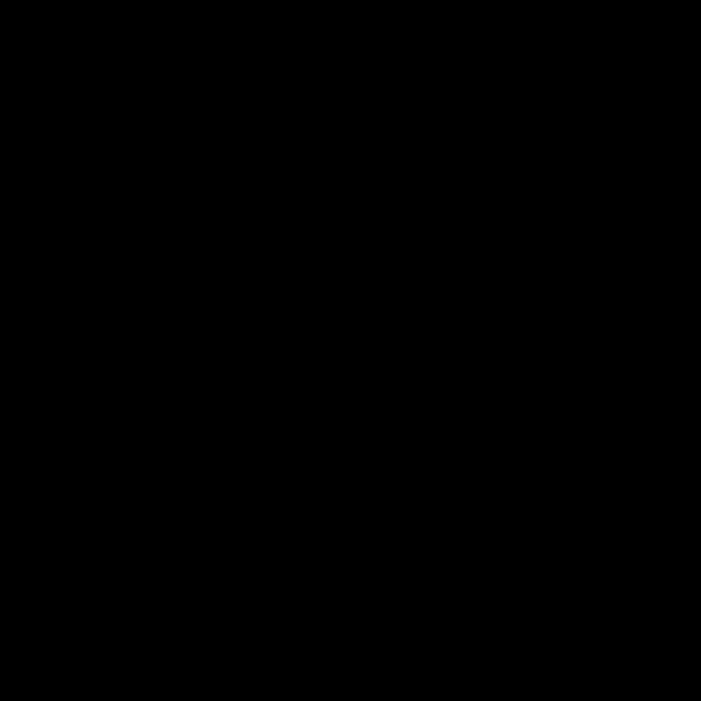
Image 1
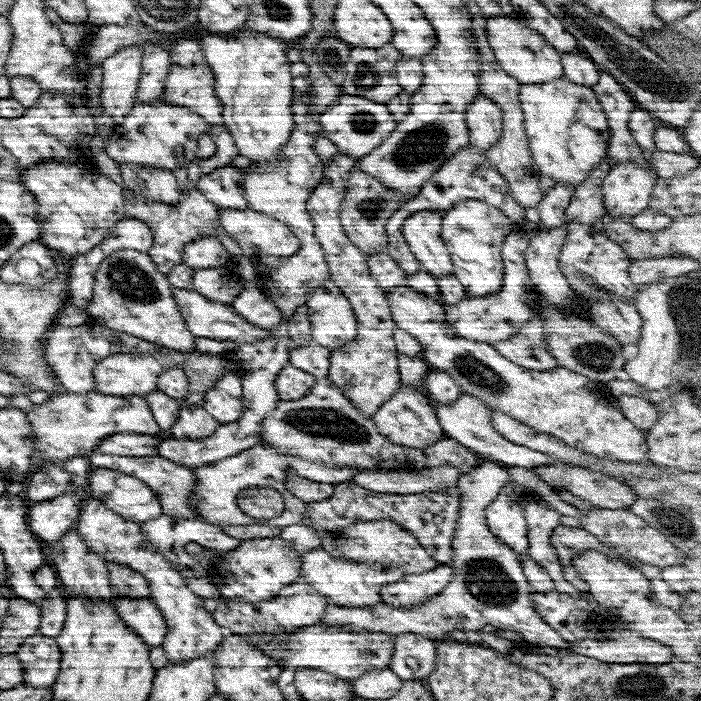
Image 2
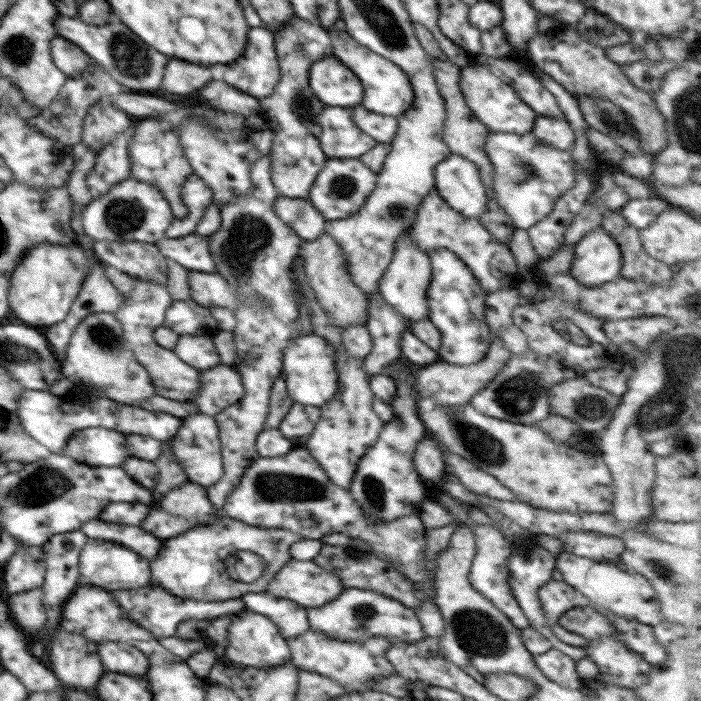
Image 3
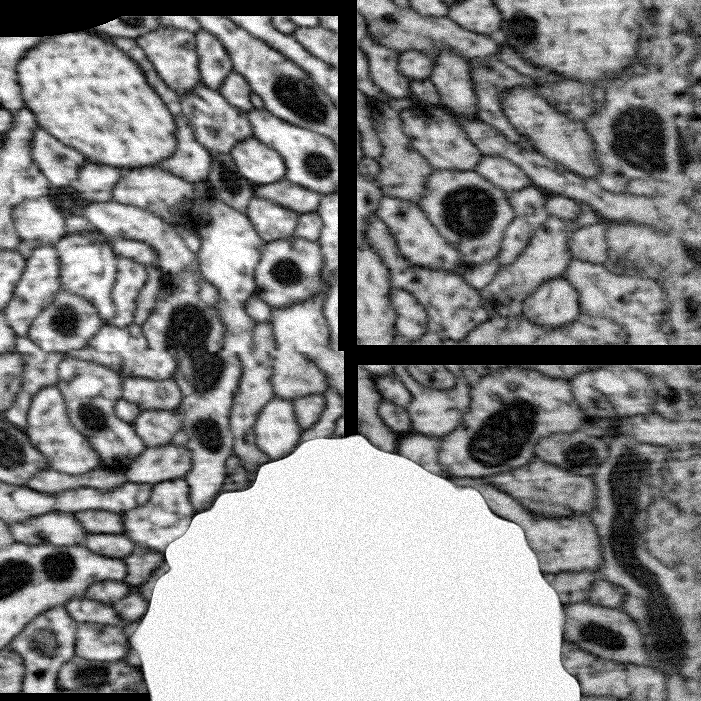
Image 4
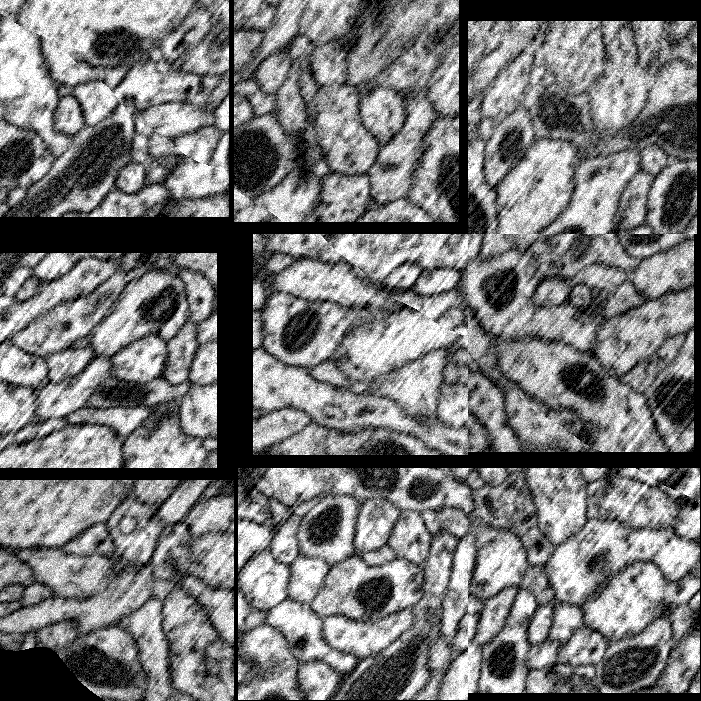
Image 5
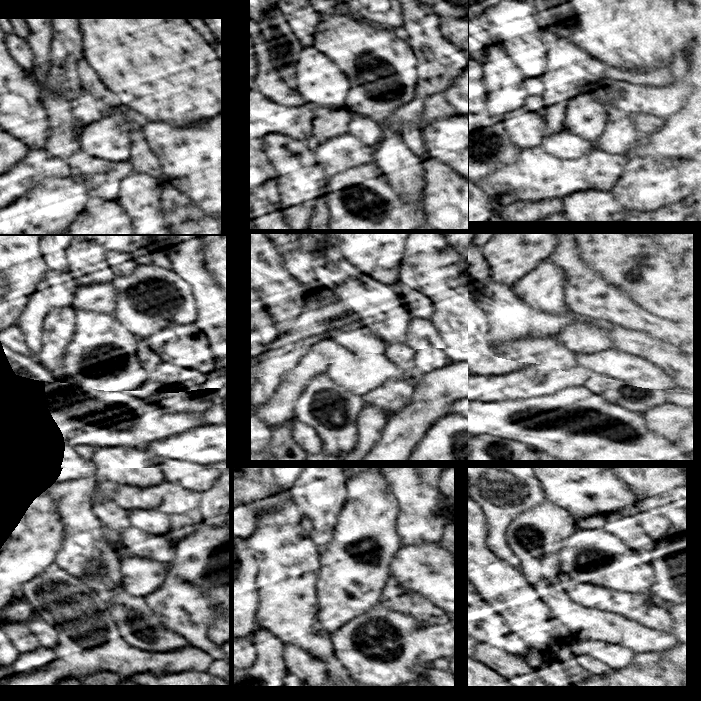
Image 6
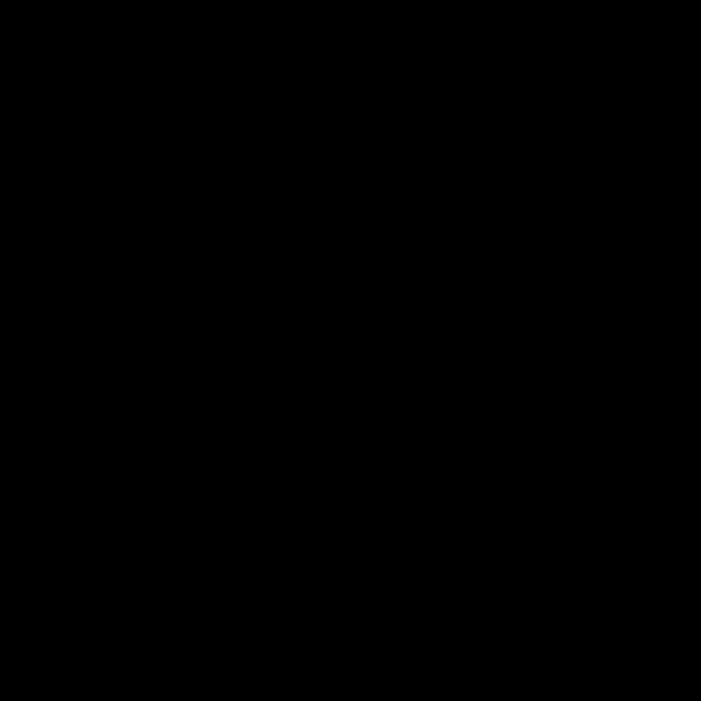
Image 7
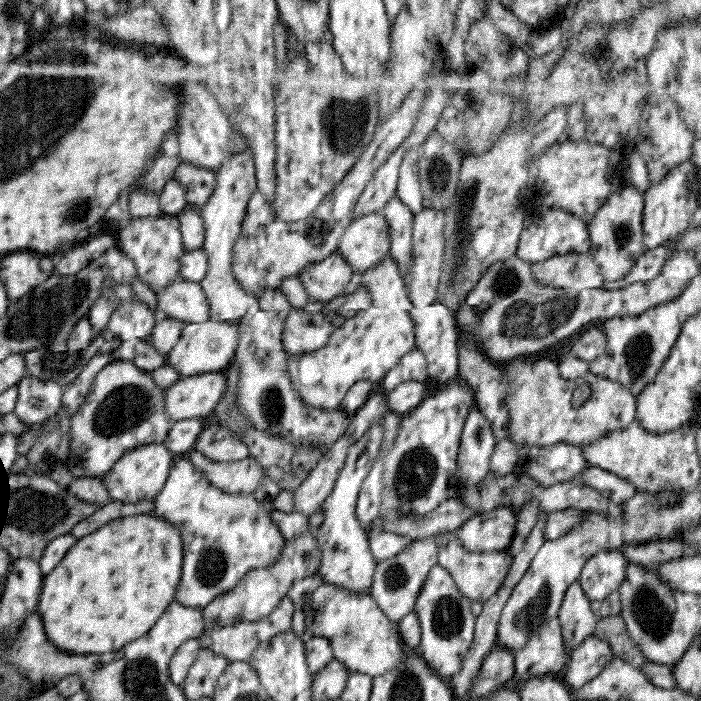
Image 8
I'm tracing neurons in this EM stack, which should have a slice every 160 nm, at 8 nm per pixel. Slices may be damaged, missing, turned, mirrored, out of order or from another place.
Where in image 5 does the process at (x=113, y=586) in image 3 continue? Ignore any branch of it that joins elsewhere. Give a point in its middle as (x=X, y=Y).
(x=587, y=647)

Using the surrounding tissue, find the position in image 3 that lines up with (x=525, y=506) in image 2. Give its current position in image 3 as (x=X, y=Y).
(x=514, y=561)

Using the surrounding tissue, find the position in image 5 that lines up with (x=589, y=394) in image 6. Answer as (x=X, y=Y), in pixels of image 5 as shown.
(x=503, y=180)

